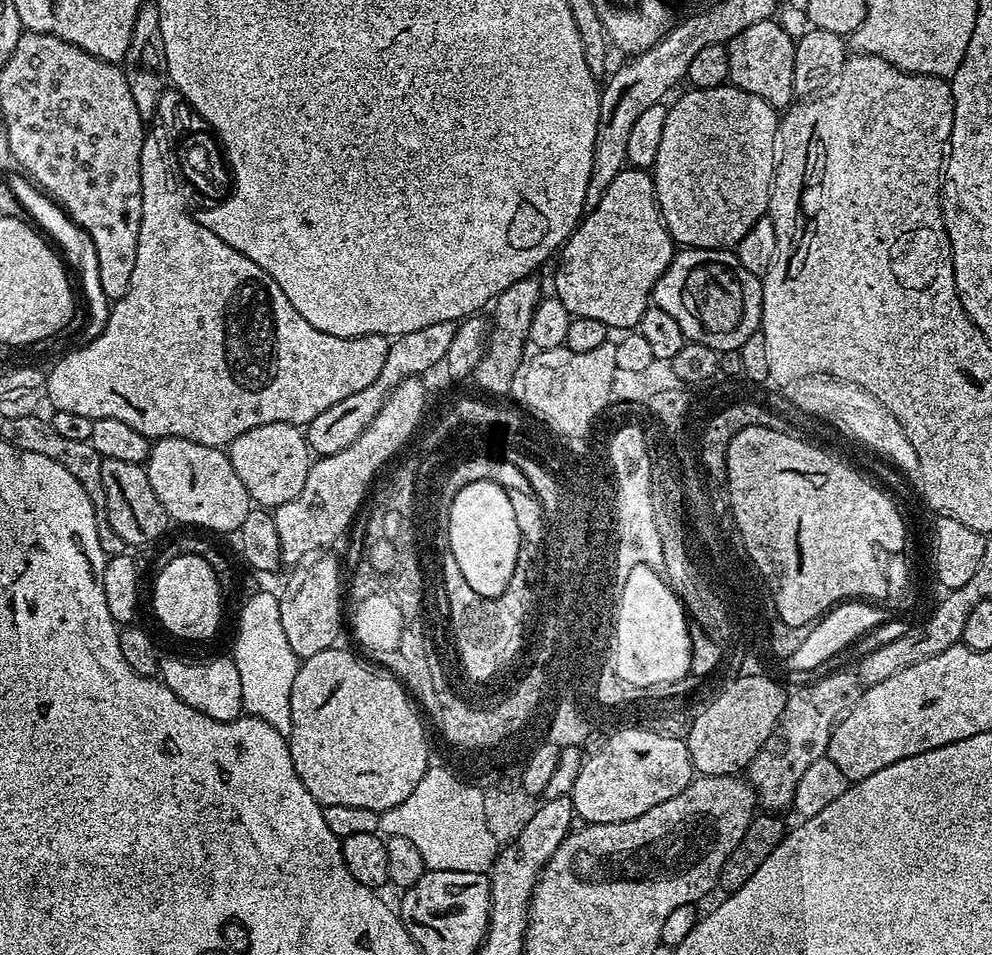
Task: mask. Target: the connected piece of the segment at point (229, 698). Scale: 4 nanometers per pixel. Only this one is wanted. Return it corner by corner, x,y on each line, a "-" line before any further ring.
164,654
160,657
158,676
186,706
194,706
194,710
210,718
237,720
244,712
242,678
238,678
238,666
227,655
216,656
213,660
183,660
180,656

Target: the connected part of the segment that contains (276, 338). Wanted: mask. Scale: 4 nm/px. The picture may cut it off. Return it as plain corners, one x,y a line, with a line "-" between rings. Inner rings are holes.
169,86
164,89
162,98
158,98
158,106
156,113
152,115
150,123
147,125
144,141
142,142
142,158
140,159
140,173
142,174
142,226
138,230
138,254
134,258
134,274
130,277
130,286
126,290
126,294
122,294
120,300
115,301
111,305
108,321
106,326
100,332
95,333
92,341
85,348
76,348
73,352
68,352
56,365
52,368
52,373
49,371
46,376
46,400
51,407
57,412
69,412
70,414
83,414
84,417
91,420
98,418
119,418
122,422
126,422
126,426
130,426
134,430
138,430
138,434
147,436
149,440
155,442
173,436
174,438
186,438
190,442
198,442
202,446
210,446
211,448
223,449
225,446
232,444
234,438
238,438
242,434
246,434
246,430
254,430
254,426
266,426
270,422
282,422
283,424
295,424
297,426
307,426
314,418
318,418
318,414
322,414
322,410
330,410
330,406
334,406
334,402
342,402
342,398
350,398
350,394
358,394
362,390
366,390
366,386
370,386
378,378
378,374
382,374
382,366
386,366
386,354
390,343
387,336
335,336
334,334
326,334
322,330
318,330
314,326
310,326
310,322
306,322
306,318
302,318
302,314
298,314
298,310
294,310
294,306
290,306
290,298
286,298
286,294
282,294
282,286
278,286
278,282
274,282
274,278
270,278
270,274
266,274
266,270
262,270
258,266
254,266
254,262
250,262
250,258
246,258
242,254
238,254
238,250
234,250
234,246
226,246
226,242
222,242
222,238
218,238
210,230
206,230
206,226
200,224
199,219
195,215
184,209
184,192
180,188
196,188
196,196
200,200
208,199
208,202
215,201
216,188
220,188
229,179
230,172
226,167
225,157
222,155
222,149
218,143
217,137
210,131
208,123
197,116
193,112
192,107
188,105
188,101
184,99
181,92

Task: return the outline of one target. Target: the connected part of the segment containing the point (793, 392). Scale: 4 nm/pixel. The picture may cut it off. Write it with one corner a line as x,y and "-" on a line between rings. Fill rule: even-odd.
807,376
781,385
780,392
796,409
824,420
838,431
858,440
874,453
882,455
902,473
912,477
918,474
918,458
914,446
910,445
898,420
886,410
882,402
878,402
860,386
845,380
833,380
831,377

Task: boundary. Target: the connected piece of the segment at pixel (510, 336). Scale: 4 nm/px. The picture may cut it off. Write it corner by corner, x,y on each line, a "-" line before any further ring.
529,278
526,280
519,280
518,282
514,282
514,286
510,286
501,296
497,296
494,301
494,307
491,309
492,312
492,320
490,318
490,331
487,333
487,341
484,346
483,356
481,360
478,362
476,366
476,371
474,373
474,381
476,380
476,384
480,388
485,388
488,392
508,392
512,388
512,384
515,385
517,383
516,372
519,370
522,361
525,359
526,353
524,353
524,344
526,348
526,341
528,340
528,331
530,330
530,318
534,318
534,310
539,306
540,301
542,299
542,291
540,292
540,284
536,281
536,278

